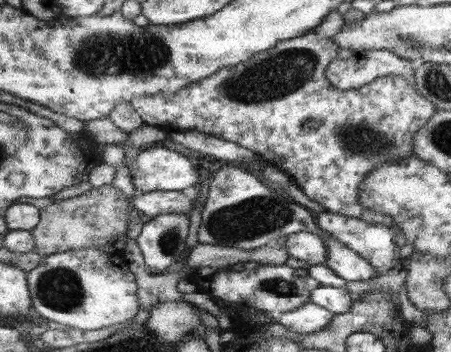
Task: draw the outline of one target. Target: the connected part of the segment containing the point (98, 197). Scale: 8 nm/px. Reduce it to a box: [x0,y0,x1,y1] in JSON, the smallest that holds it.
[34,184,131,267]

